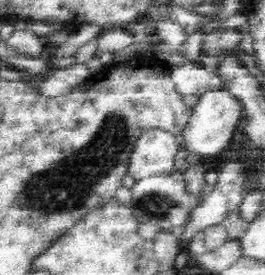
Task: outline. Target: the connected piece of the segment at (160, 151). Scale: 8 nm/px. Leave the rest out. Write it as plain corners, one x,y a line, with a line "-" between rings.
158,129
142,133
132,152
128,174
137,182
152,176
172,173
176,170
174,156
178,142
178,138

